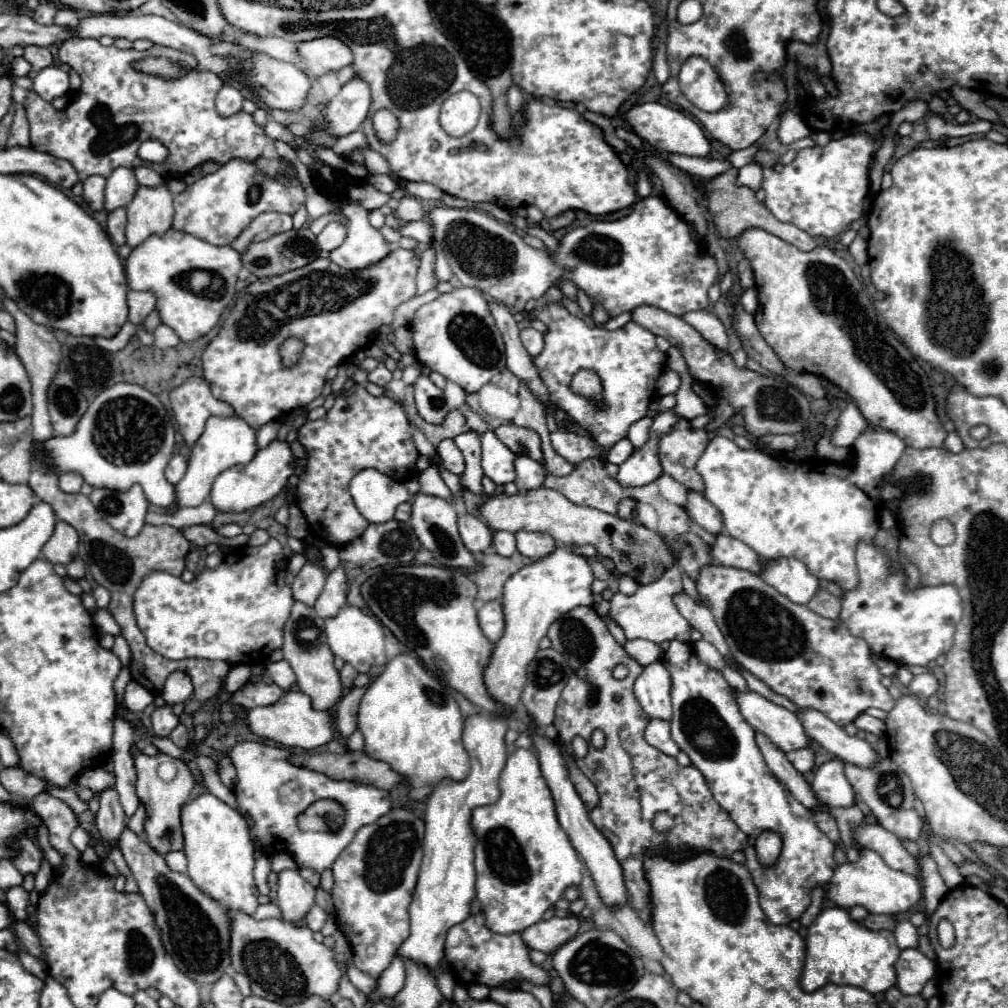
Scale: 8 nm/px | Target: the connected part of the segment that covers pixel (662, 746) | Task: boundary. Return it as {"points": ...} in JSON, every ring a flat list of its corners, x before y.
{"points":[[651,719,647,725,647,731,645,731,645,739,647,739,647,743,651,743,659,751,663,751,665,755,677,757,677,753,679,753,679,745,671,739,671,725,667,721]]}

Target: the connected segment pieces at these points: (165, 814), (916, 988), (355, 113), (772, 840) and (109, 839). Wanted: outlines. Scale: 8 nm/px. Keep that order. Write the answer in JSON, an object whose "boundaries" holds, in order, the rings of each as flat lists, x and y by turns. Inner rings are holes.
{"boundaries":[[[137,747,131,749,135,771,137,771,137,795,147,807,147,819,145,819,145,841,165,855,167,851,183,849,183,833,181,833,181,807,185,801,189,801,189,793,195,785,191,771,181,759,173,759,169,755,155,755,149,757,141,753],[169,781,169,783,167,783]],[[919,949,901,951,899,959,895,961,899,991,903,991,903,995,921,993,923,985,935,975,935,969,935,963,929,957,925,957]],[[351,79,323,113,323,129,331,137,343,137,361,127,371,105,371,91,361,79]],[[763,831,757,837,755,843,755,851,757,851,757,859,763,867,771,867,777,863,779,853,781,853,781,837,777,833,771,831]],[[107,789,99,795,99,813,97,813,97,827,101,837,105,839,105,843,109,845,117,845,119,843,119,835,125,827,125,813,119,801,119,795,115,789]]]}

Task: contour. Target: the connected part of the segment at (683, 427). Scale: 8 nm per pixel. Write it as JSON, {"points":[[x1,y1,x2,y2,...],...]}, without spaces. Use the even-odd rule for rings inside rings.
{"points":[[679,419,669,433,659,437,659,461,665,475,687,485,693,491,703,491,703,479,695,471,699,455,703,455,709,437,703,429,693,429,687,419]]}

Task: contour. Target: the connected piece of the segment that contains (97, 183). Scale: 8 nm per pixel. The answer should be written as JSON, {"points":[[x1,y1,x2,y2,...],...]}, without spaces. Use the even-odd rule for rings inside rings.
{"points":[[91,175,83,181,83,197,89,203,93,211,103,211,103,201,105,201,105,177,101,175]]}

